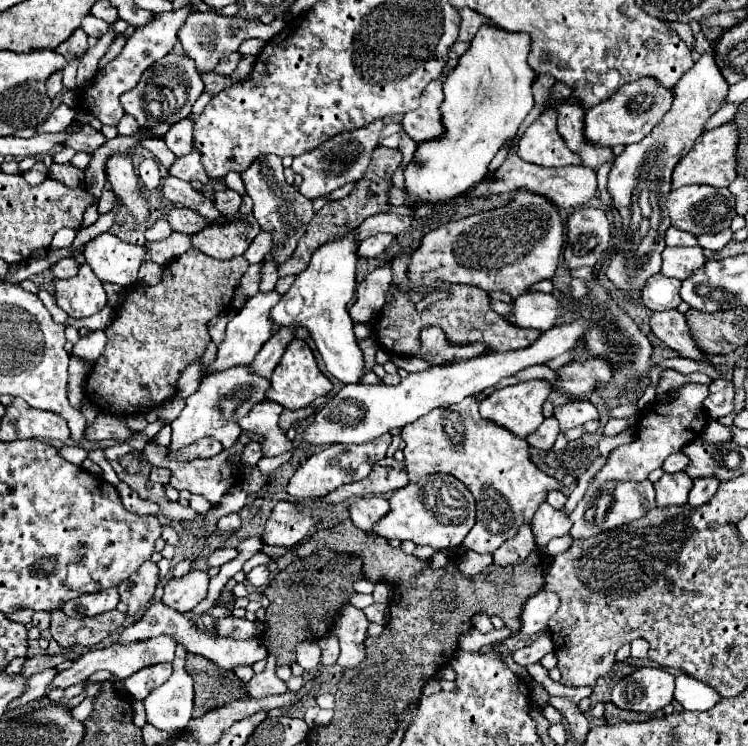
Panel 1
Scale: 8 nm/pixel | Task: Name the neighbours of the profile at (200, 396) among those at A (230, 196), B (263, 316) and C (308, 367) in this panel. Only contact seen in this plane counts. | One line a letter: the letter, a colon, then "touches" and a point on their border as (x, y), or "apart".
A: apart
B: touches (229, 367)
C: touches (268, 388)

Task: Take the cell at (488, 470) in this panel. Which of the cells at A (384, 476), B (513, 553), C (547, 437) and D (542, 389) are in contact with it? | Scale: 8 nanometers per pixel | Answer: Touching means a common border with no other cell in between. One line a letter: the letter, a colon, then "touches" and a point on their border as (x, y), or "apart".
A: touches (407, 472)
B: touches (511, 537)
C: touches (527, 443)
D: touches (497, 423)

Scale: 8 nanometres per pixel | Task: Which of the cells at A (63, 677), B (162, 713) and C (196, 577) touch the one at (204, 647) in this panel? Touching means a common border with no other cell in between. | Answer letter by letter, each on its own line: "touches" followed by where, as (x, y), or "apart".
A: touches (150, 637)
B: touches (184, 647)
C: touches (171, 607)

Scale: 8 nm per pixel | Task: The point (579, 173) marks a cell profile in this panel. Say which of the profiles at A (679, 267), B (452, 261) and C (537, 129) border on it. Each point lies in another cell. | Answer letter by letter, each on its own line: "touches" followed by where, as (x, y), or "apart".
A: apart
B: touches (538, 193)
C: touches (541, 165)

